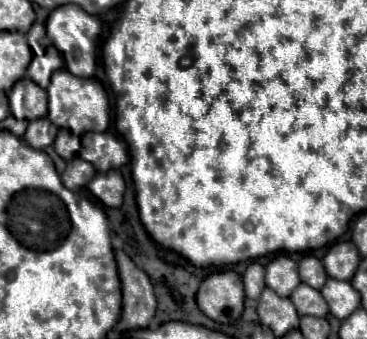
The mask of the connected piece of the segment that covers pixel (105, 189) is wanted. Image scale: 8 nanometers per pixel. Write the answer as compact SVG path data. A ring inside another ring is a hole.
M116 169L106 171L106 173L98 173L92 179L92 183L88 185L88 189L106 207L120 207L122 205L124 179L122 179L122 175Z

